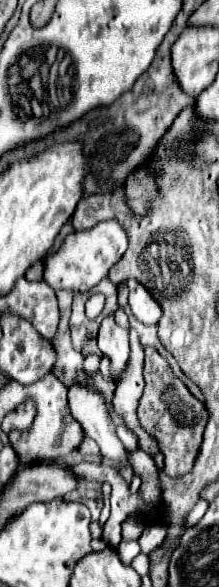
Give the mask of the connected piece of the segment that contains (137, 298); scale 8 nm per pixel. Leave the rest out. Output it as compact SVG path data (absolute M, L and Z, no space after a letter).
M128 279L128 291L130 291L128 305L134 317L144 325L156 325L162 313L160 313L160 305L152 299L152 295L136 279Z

